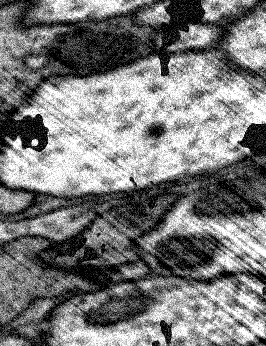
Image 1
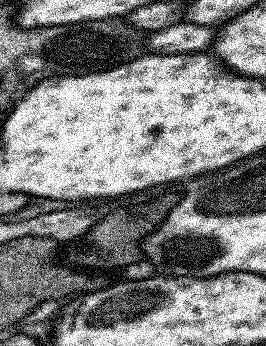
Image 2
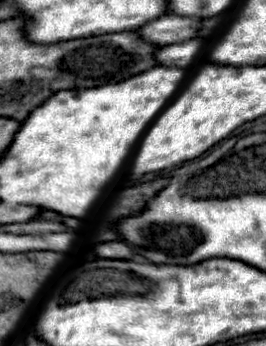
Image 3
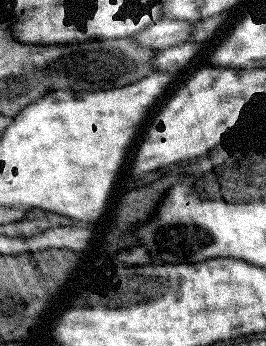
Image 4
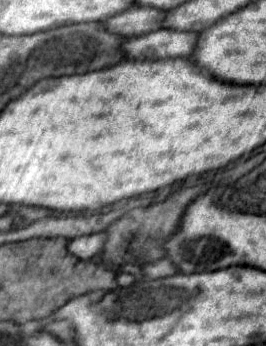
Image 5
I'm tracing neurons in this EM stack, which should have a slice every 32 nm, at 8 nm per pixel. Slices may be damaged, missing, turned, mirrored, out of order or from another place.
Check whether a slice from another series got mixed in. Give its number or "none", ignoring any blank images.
none

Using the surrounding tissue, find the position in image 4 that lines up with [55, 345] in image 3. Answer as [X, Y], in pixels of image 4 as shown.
[58, 345]

